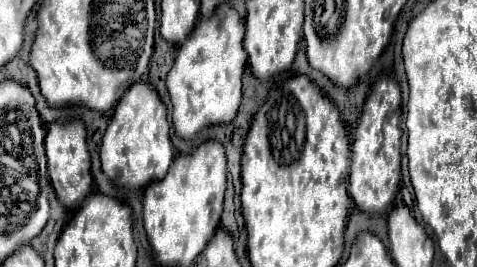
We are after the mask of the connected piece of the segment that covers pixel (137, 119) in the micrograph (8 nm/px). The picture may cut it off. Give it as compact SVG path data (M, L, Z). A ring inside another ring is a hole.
M139 81L115 107L113 119L103 135L101 143L101 169L119 187L145 189L151 181L161 181L175 159L175 149L169 139L169 121L165 105L155 89Z

